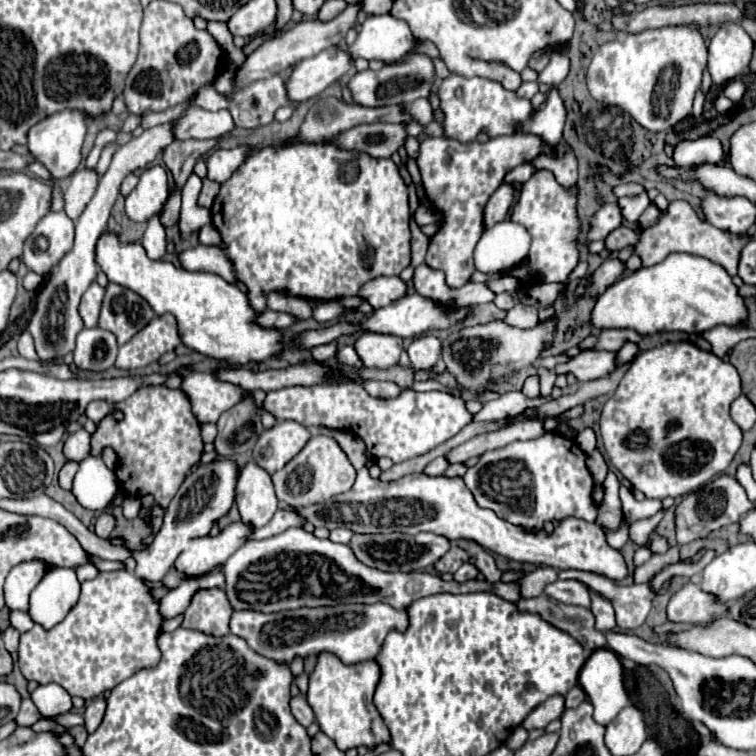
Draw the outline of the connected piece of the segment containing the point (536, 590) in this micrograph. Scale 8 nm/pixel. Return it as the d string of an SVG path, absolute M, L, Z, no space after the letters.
M541 566L541 568L535 568L533 572L521 576L519 580L515 580L515 584L519 586L521 598L535 598L545 590L545 586L549 582L555 582L555 580L557 580L557 570L551 566Z

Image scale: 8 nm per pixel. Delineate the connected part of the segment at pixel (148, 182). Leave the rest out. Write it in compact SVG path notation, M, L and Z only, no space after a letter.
M151 166L141 172L139 184L125 198L125 212L135 222L147 222L159 214L169 196L169 182L163 166Z

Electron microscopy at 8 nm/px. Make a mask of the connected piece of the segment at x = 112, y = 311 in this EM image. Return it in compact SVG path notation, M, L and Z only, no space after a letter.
M109 282L105 288L99 326L111 330L117 336L117 342L125 344L153 318L153 314L149 302L139 294L121 284Z

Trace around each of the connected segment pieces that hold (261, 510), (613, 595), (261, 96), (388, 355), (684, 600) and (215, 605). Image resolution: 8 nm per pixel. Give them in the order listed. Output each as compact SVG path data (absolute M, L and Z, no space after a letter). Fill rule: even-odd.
M249 462L241 468L235 502L241 520L253 528L265 526L277 512L279 504L273 492L271 476L255 462Z
M575 572L575 580L585 582L591 590L603 594L611 600L615 614L617 614L617 626L621 630L635 630L639 628L653 604L653 590L649 584L615 584L609 582L609 578L601 578L601 574L589 574L589 572Z
M281 76L253 82L251 86L239 90L233 100L223 100L221 104L221 108L227 108L231 112L237 128L251 130L273 122L273 114L281 106L301 106L299 102L289 102L289 98L285 98L285 86Z
M363 332L355 342L355 350L365 368L389 368L397 364L403 350L403 340L393 334Z
M685 584L679 592L673 594L667 606L667 618L671 622L705 624L709 618L723 618L729 614L729 604L717 602L713 594L705 594L695 584Z
M223 588L197 590L191 598L189 608L185 610L183 628L201 630L213 636L229 634L229 618L233 608L225 598Z

